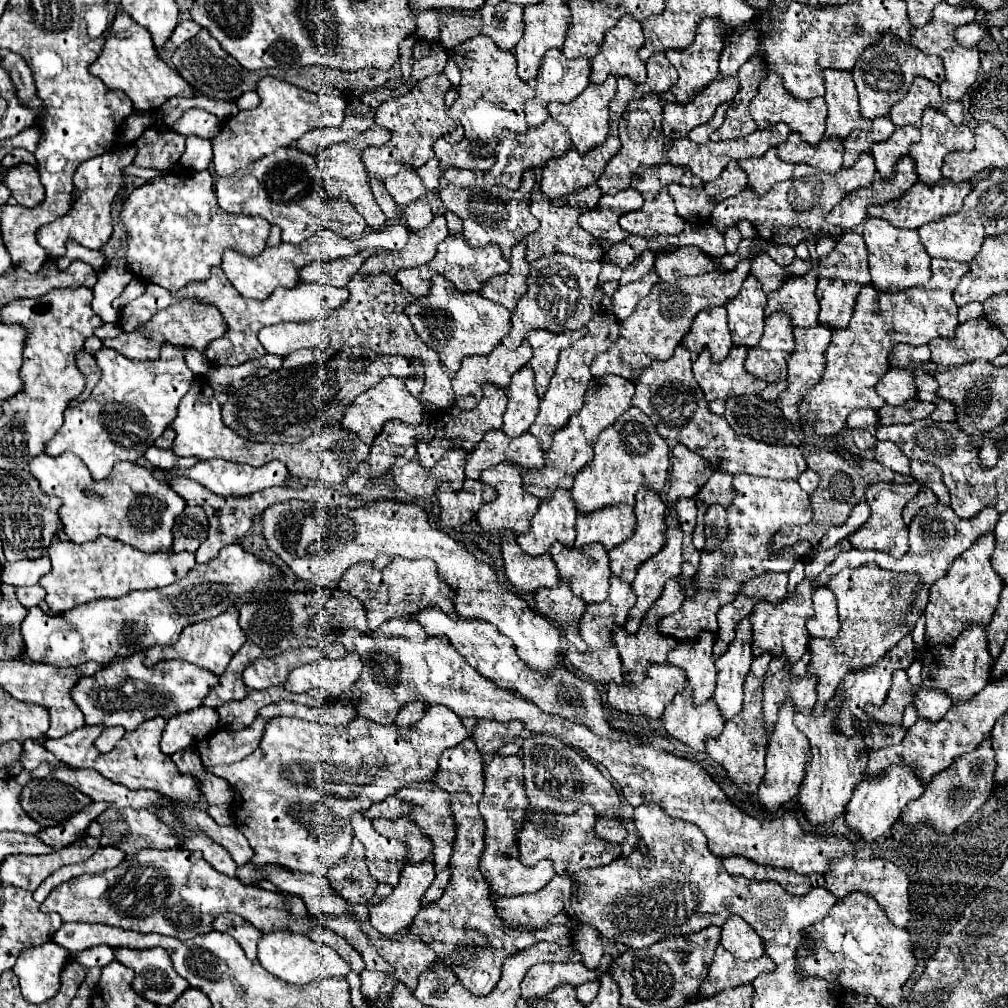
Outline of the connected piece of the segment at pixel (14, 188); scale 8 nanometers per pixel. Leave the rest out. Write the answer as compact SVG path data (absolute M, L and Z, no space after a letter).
M22 163L18 167L8 169L4 183L12 191L16 203L24 207L36 207L38 203L42 203L42 183L34 165Z

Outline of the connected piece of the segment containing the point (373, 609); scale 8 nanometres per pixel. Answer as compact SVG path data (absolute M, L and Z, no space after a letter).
M394 557L382 571L372 569L368 563L360 563L350 567L350 571L344 573L342 583L338 585L342 591L348 591L350 595L354 595L356 599L362 601L362 605L366 607L366 617L368 617L368 627L374 631L378 629L382 623L386 623L388 619L394 617L412 617L418 611L426 609L426 607L440 607L450 619L460 619L460 615L454 611L452 599L454 599L454 589L446 587L446 583L442 583L442 579L438 579L438 569L436 563L432 559L402 559L402 557Z

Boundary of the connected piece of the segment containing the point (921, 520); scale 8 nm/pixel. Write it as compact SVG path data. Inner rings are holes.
M936 501L934 505L920 509L918 515L912 519L912 523L910 523L910 551L906 555L902 555L900 559L894 559L894 557L878 553L878 551L858 551L858 549L852 549L848 553L840 553L822 571L818 585L824 585L832 575L840 573L842 569L856 569L868 561L874 561L880 567L890 569L890 571L898 571L898 573L918 573L926 585L932 585L938 577L942 577L950 569L950 565L954 563L954 559L960 553L964 553L966 549L972 547L972 543L980 535L994 531L998 517L1000 517L998 511L994 511L992 507L984 507L978 515L974 515L974 519L958 519L958 515L954 515L954 511L950 511L950 505Z

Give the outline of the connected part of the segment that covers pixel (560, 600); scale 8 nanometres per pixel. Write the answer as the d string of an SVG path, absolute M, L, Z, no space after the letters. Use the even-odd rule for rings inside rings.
M562 581L552 589L542 587L542 591L536 591L534 601L536 609L558 625L570 625L580 621L586 609L586 603L582 603L582 599L578 599L578 595L570 591L570 583Z

